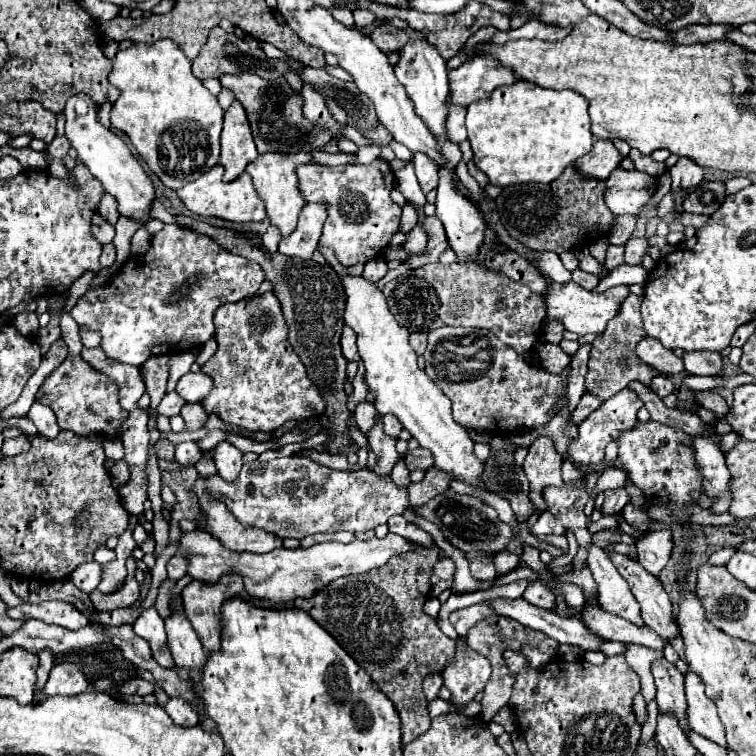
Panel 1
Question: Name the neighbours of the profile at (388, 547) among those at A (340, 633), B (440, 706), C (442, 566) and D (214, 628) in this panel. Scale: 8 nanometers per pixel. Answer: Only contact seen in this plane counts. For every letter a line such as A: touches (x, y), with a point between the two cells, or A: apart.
A: touches (351, 574)
B: apart
C: apart
D: touches (222, 575)

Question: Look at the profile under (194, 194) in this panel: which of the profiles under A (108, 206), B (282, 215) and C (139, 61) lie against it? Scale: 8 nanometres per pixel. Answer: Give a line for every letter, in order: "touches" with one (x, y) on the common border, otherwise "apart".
A: apart
B: touches (256, 192)
C: touches (197, 177)

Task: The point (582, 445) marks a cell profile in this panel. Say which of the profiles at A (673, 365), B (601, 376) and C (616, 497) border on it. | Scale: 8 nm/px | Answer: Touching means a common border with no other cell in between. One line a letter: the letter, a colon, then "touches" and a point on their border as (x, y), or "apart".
A: apart
B: touches (616, 393)
C: apart

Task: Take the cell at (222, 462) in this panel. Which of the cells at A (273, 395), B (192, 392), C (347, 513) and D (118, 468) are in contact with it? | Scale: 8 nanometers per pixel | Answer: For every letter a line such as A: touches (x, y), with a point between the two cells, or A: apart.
A: apart
B: apart
C: touches (230, 481)
D: apart

